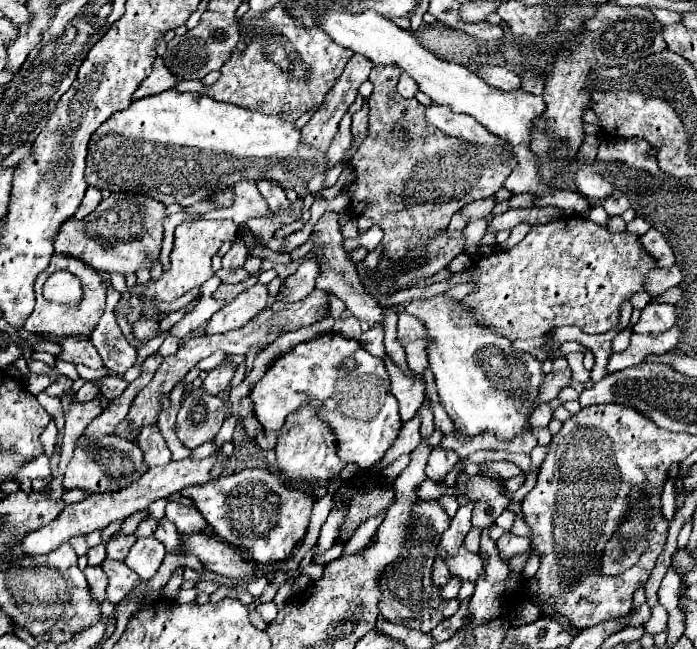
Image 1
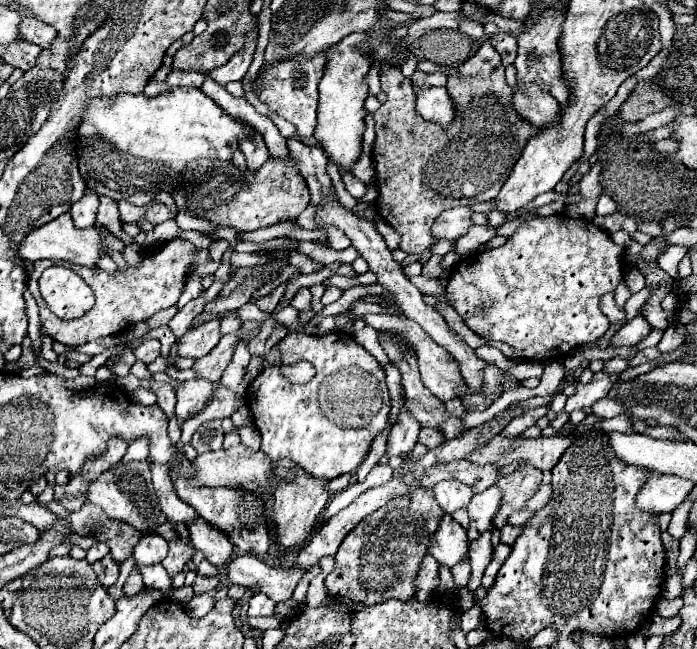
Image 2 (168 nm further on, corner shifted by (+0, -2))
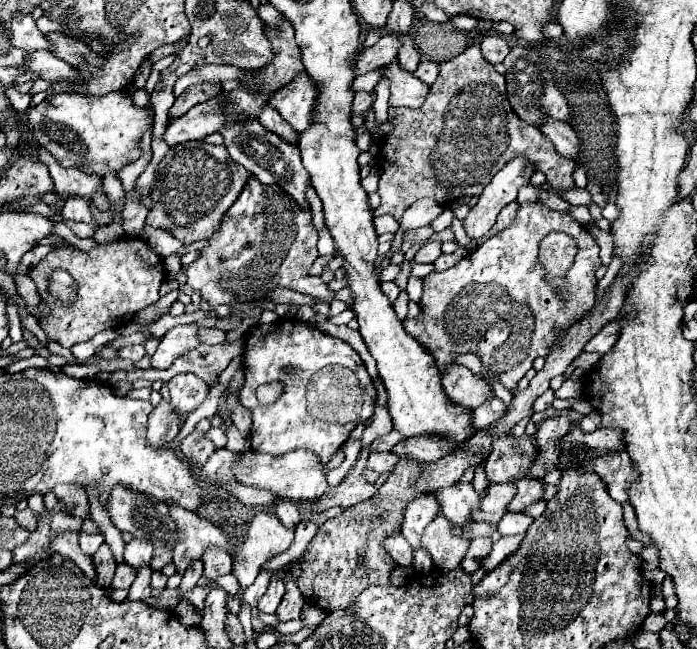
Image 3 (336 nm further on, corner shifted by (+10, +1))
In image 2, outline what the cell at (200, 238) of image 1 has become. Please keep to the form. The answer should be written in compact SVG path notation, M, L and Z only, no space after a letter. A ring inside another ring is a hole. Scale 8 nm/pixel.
M176 238L176 240L168 242L168 244L164 244L160 250L154 250L154 252L146 254L144 262L138 268L128 268L128 272L120 272L118 270L116 274L108 274L108 272L104 272L100 268L84 268L84 266L66 264L68 268L76 270L88 282L88 286L94 290L94 296L96 296L96 302L94 302L92 310L88 310L88 314L84 314L82 318L74 318L74 320L62 320L62 318L54 316L46 308L42 298L40 298L38 278L54 262L52 260L34 262L34 272L30 276L28 290L32 292L32 296L38 302L42 330L52 340L58 340L60 344L70 346L70 348L78 348L78 346L82 346L82 344L86 344L90 340L96 340L96 338L102 338L102 336L108 336L108 334L124 332L124 330L132 328L136 322L148 320L156 312L160 312L164 308L170 308L170 306L174 306L178 302L178 298L180 298L180 294L182 294L182 290L186 286L188 274L190 274L188 270L194 264L196 250L198 248L194 244L190 244L188 240Z

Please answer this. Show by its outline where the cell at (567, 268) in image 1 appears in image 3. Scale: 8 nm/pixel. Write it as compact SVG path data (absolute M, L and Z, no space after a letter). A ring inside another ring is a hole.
M530 201L524 203L518 211L518 217L514 223L504 229L502 233L488 239L484 245L468 253L460 263L454 267L438 273L432 271L424 279L424 291L420 299L420 315L418 319L406 319L404 329L408 335L412 335L416 341L420 341L422 347L426 347L434 359L438 369L444 373L450 365L456 363L456 355L472 353L482 363L482 375L486 379L498 379L506 389L514 391L518 381L526 375L526 371L532 367L532 361L536 357L546 357L550 351L550 345L554 343L554 337L570 327L572 321L578 321L586 311L594 307L594 289L596 289L596 269L602 265L598 257L598 245L594 237L568 213L554 211L546 207L542 201ZM552 231L564 231L578 243L578 255L576 261L566 275L566 295L568 299L562 299L558 291L550 285L546 285L542 277L542 265L538 265L538 245L544 239L544 235Z

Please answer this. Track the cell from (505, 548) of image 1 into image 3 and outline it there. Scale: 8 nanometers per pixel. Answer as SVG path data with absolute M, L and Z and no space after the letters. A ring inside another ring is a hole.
M508 511L502 521L498 523L498 531L500 535L524 535L528 531L528 527L532 525L532 517L526 513L512 513Z

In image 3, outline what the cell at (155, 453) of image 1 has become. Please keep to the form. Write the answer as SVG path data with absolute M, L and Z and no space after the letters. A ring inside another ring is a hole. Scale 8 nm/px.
M168 505L170 507L170 515L178 525L178 531L182 533L182 537L178 539L176 547L174 547L174 565L176 571L180 575L184 575L186 567L192 561L200 561L204 551L210 545L222 547L226 551L232 549L232 543L228 539L228 535L216 527L212 521L206 521L204 517L200 517L194 511L186 511L186 509L178 509L178 505Z

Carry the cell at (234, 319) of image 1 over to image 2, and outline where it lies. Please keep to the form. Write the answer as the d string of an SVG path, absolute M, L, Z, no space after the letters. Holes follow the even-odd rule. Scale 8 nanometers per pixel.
M208 320L206 324L194 328L194 330L188 330L184 334L184 338L178 340L178 354L184 356L184 358L202 358L206 356L220 340L222 332L220 332L220 324L218 320Z

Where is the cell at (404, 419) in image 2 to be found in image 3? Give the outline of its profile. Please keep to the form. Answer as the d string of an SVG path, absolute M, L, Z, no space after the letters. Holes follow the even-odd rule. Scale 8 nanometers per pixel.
M370 453L368 457L368 469L376 471L378 475L386 473L386 471L392 471L394 465L398 463L398 457L394 457L394 453Z

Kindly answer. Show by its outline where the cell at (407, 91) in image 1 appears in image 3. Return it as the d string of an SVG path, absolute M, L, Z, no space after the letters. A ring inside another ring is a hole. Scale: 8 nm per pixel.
M422 61L422 63L418 65L418 69L414 71L414 75L416 75L420 81L424 81L426 85L432 85L432 83L436 81L436 77L438 77L438 69L440 69L440 63Z

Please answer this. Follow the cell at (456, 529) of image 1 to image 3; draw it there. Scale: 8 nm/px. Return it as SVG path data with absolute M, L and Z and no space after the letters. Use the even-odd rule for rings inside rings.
M512 483L490 485L486 495L480 499L480 509L474 511L474 519L496 525L504 517L506 507L514 495L516 495L516 487Z

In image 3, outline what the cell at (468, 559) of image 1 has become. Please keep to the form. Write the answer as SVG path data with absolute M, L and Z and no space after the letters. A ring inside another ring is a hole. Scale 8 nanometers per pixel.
M424 493L420 497L414 497L406 507L404 507L404 523L402 523L402 535L404 539L418 549L420 547L420 537L424 531L424 525L428 525L438 513L438 503L434 495Z

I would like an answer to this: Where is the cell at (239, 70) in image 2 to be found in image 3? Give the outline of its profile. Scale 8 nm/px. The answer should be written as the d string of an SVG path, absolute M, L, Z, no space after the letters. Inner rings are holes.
M194 85L188 87L180 97L176 97L174 105L168 109L168 117L182 117L188 109L192 109L194 105L208 101L210 97L214 97L222 87L220 85Z

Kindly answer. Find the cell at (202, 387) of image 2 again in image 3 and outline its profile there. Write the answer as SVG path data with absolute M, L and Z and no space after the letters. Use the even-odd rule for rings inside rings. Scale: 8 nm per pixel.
M162 401L148 419L148 443L154 449L166 447L180 431L180 421L178 417L174 417L174 409L170 409L168 401Z

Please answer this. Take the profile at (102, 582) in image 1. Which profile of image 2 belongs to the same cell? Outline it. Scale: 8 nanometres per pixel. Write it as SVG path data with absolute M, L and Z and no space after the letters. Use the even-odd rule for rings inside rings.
M104 556L102 560L94 562L92 570L96 572L98 582L104 584L104 588L110 588L118 580L118 574L120 574L120 566L110 556Z

